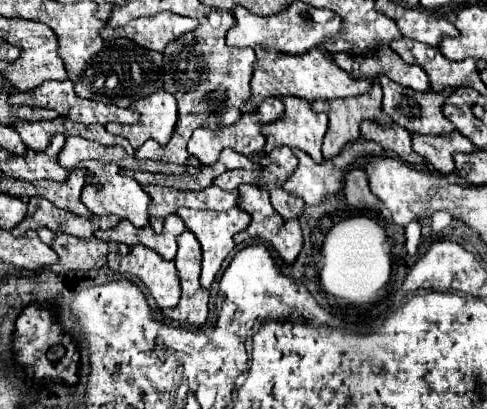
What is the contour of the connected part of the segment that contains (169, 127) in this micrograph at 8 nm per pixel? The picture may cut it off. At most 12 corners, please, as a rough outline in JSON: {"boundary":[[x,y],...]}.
{"boundary":[[173,94],[137,100],[139,122],[121,126],[133,148],[167,144],[177,122]]}

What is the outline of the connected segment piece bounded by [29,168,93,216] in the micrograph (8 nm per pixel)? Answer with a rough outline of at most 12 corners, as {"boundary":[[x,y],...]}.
{"boundary":[[83,168],[65,182],[39,180],[33,194],[77,216],[93,216],[81,202],[87,182]]}

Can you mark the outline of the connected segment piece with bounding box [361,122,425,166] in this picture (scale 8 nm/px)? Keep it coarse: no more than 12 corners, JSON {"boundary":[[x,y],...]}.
{"boundary":[[363,122],[365,140],[379,142],[401,160],[417,166],[425,158],[413,152],[411,134],[399,124]]}

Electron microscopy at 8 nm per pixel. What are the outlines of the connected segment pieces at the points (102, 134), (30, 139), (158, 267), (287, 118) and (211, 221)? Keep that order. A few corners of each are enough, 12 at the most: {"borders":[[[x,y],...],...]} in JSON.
{"borders":[[[101,124],[87,126],[87,136],[103,146],[121,144],[131,156],[135,150]],[[17,122],[27,148],[39,152],[47,146],[45,124]],[[137,244],[109,268],[137,276],[161,310],[179,302],[175,264]],[[283,96],[285,116],[263,126],[265,154],[289,146],[323,160],[327,114]],[[179,208],[203,248],[201,288],[209,290],[233,236],[251,216]]]}

